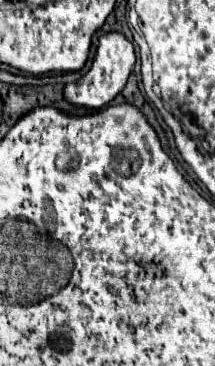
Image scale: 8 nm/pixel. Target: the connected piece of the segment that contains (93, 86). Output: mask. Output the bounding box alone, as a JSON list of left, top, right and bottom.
[64,33,136,111]

